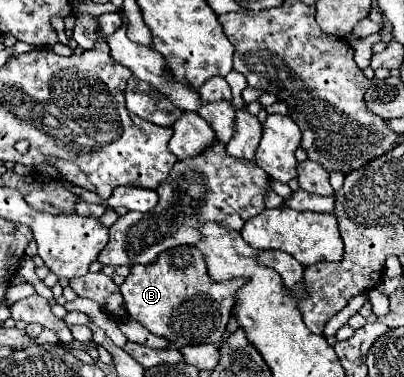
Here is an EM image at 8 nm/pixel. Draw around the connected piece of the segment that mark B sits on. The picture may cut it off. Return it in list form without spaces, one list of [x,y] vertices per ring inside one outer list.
[[[185,244],[161,252],[151,264],[131,266],[129,276],[121,284],[121,294],[129,316],[143,324],[151,334],[167,338],[179,346],[217,344],[223,338],[231,316],[233,294],[245,282],[247,280],[243,278],[211,282],[203,254],[199,254],[195,246]]]

